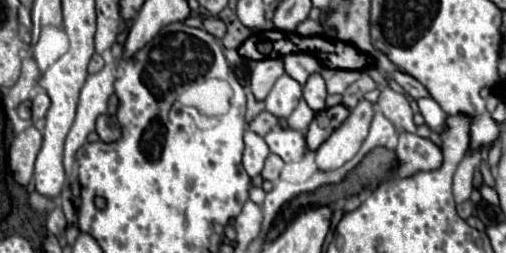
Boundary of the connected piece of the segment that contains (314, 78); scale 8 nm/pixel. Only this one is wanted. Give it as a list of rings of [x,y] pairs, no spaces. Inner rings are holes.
[[[311,74],[309,76],[309,80],[303,86],[303,96],[305,96],[305,100],[307,100],[307,104],[313,112],[323,112],[325,110],[327,92],[325,92],[325,80],[323,80],[321,74]]]

